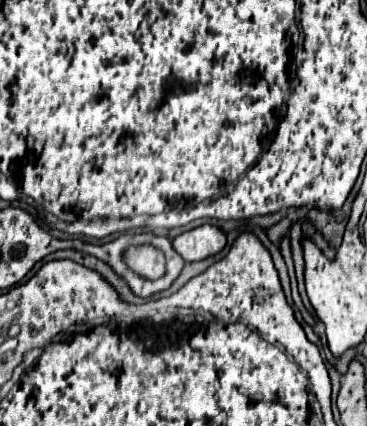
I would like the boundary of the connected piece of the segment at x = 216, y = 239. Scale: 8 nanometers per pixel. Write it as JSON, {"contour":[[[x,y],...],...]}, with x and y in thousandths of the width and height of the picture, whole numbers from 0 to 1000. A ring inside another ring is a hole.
{"contour":[[[559,523],[482,552],[471,561],[471,580],[504,613],[548,613],[613,580],[613,547],[597,533]]]}

